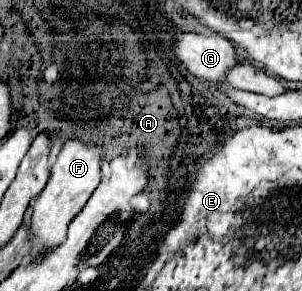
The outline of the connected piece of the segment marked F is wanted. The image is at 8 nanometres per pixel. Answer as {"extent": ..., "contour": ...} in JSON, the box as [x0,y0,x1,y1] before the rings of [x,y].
{"extent":[30,139,102,257],"contour":[[[70,139],[64,143],[56,163],[52,165],[52,175],[42,193],[36,197],[30,217],[30,231],[34,235],[32,257],[40,251],[56,247],[66,237],[66,227],[72,217],[84,207],[94,189],[100,183],[100,163],[102,163],[102,145],[84,139]]]}

